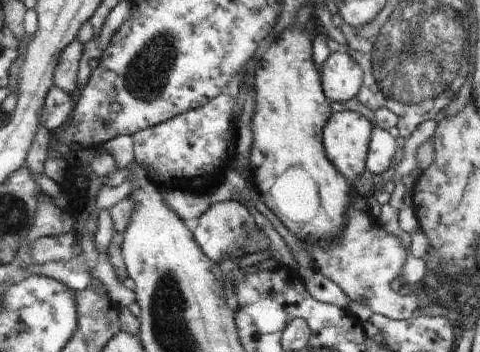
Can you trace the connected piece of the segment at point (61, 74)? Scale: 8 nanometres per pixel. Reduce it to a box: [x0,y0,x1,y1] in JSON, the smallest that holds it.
[54,38,84,95]

